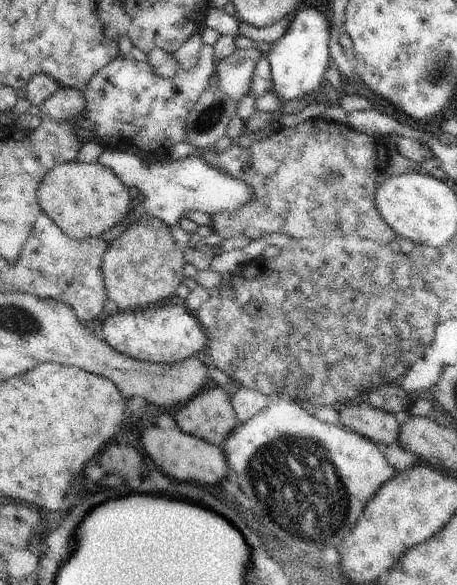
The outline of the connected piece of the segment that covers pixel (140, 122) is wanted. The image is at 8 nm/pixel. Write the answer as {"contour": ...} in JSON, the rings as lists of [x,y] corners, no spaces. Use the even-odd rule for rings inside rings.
{"contour":[[[203,44],[199,61],[189,71],[179,70],[171,78],[162,78],[145,62],[136,62],[131,58],[113,58],[105,67],[102,67],[87,85],[86,117],[95,123],[98,139],[95,140],[105,149],[119,149],[136,155],[146,163],[154,163],[165,157],[177,143],[181,143],[186,136],[186,119],[197,103],[201,92],[209,85],[209,78],[214,75],[214,44]]]}

